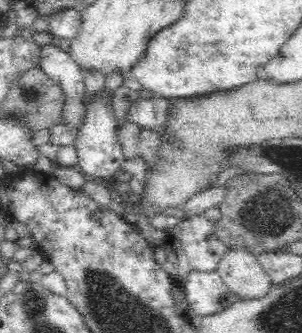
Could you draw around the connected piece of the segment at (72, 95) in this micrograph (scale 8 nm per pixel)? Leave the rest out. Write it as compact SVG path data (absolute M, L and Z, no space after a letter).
M54 46L41 49L39 65L43 72L62 90L63 107L60 124L76 137L88 117L88 103L84 101L84 77L68 54Z

